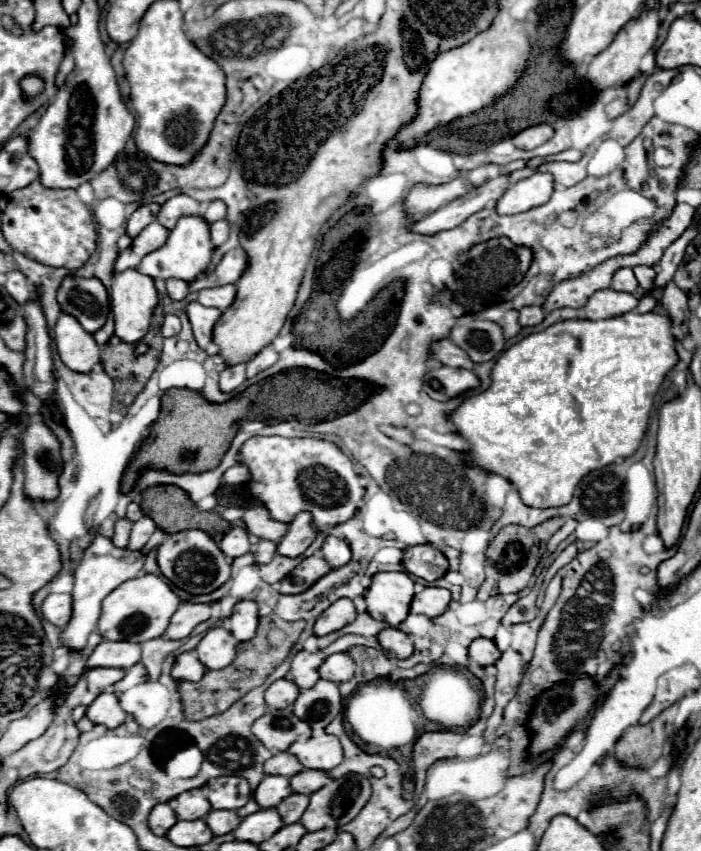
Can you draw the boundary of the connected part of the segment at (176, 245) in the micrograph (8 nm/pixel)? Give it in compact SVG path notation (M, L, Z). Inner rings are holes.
M182 216L176 228L170 232L168 242L162 248L144 256L138 270L152 278L164 278L164 280L182 278L186 282L194 282L210 266L212 252L214 252L214 244L210 238L210 222L202 216Z

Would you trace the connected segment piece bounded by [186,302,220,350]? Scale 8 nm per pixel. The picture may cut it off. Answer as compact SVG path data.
M190 302L188 308L188 318L192 322L194 338L202 350L206 350L212 344L212 324L220 320L220 310L218 308L206 308L198 302Z

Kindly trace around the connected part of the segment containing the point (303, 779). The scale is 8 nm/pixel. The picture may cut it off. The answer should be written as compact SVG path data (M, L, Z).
M302 770L302 772L298 772L296 776L290 778L290 786L292 786L294 792L310 796L312 792L320 790L322 786L326 786L328 780L330 778L328 778L326 772L320 772L320 770Z

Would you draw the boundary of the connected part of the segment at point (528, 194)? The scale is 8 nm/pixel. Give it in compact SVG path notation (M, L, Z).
M534 172L530 178L524 178L512 184L504 196L498 200L498 214L520 214L530 208L542 206L550 200L554 190L554 180L548 172Z

